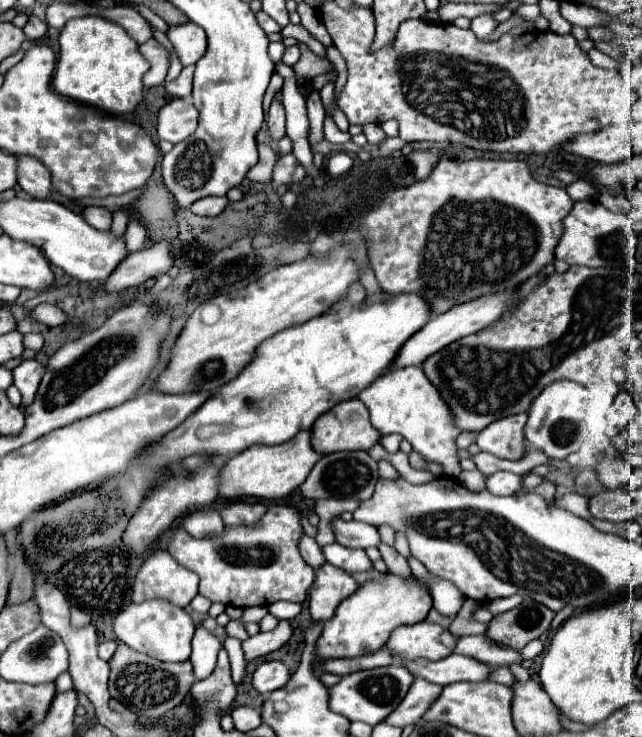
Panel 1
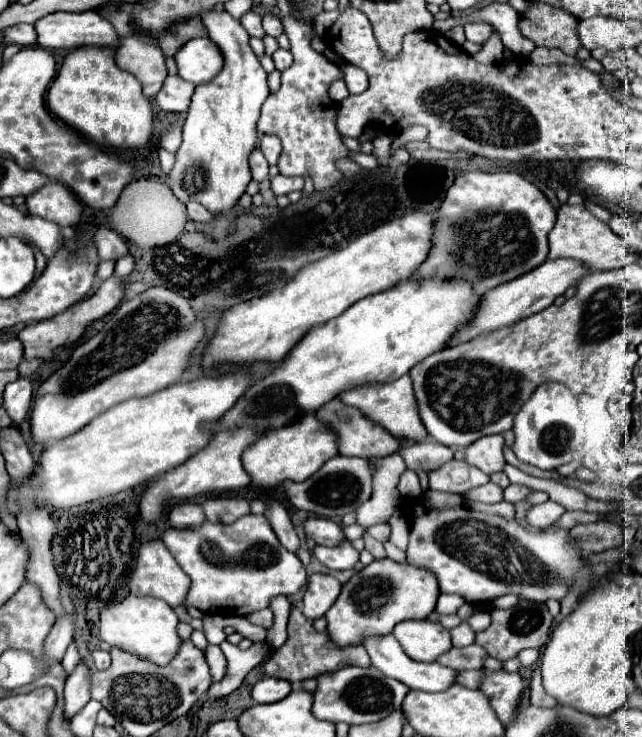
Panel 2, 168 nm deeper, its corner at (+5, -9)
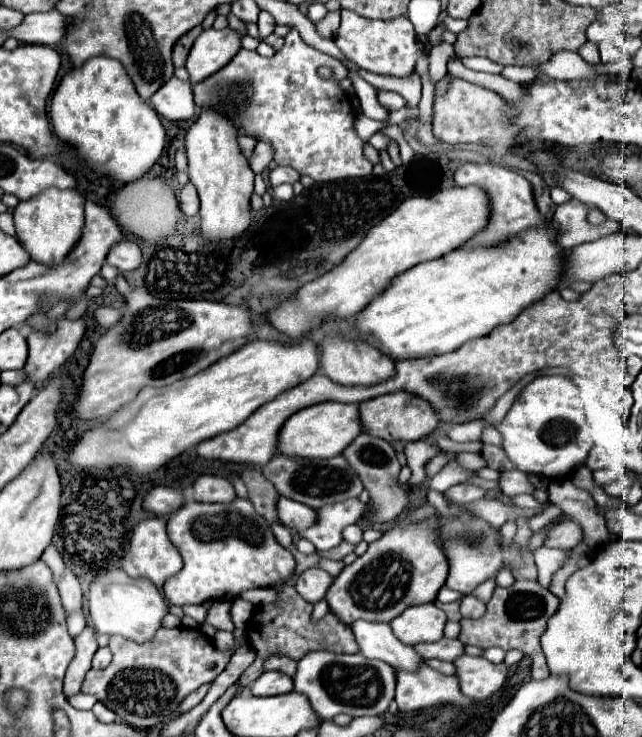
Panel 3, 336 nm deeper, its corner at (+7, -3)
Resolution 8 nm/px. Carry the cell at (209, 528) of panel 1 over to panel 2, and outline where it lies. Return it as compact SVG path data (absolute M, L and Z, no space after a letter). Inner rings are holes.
M179 503L179 505L173 505L169 511L169 523L175 529L201 527L203 521L205 521L203 509L197 503Z

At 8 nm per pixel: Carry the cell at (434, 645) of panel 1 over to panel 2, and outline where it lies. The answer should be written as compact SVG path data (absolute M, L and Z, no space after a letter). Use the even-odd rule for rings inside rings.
M409 619L395 625L393 635L401 643L403 651L415 661L435 661L447 649L451 649L449 631L441 623L429 619Z

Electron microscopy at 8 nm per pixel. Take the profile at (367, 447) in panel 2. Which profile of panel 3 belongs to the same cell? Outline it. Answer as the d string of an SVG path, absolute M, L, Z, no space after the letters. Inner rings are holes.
M389 393L389 395L373 397L369 401L361 401L359 417L361 417L363 433L373 433L373 437L381 437L389 443L425 439L437 427L437 415L433 407L427 401L409 393Z

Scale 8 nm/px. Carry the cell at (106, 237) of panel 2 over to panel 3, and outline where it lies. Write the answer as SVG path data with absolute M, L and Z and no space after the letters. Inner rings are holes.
M121 239L117 245L113 245L113 249L109 249L107 263L115 265L119 271L133 271L141 263L141 249L133 241Z

